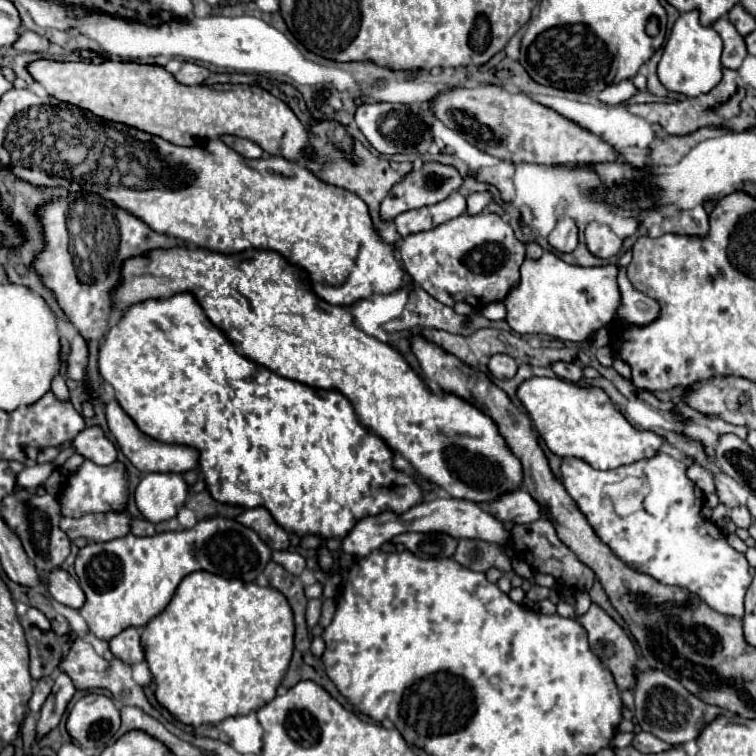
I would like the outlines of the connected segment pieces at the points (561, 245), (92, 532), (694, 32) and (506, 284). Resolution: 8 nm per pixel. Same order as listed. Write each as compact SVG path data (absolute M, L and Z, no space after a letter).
M560 219L554 231L548 235L548 243L560 253L572 253L578 247L578 229L572 219Z
M86 513L82 517L62 517L60 529L70 537L84 537L88 541L106 543L130 533L130 519L124 513Z
M688 11L678 17L674 23L670 37L664 45L662 59L658 63L658 79L660 83L674 93L682 93L686 97L700 97L710 93L722 81L722 39L712 27L704 27L698 21L698 11Z
M494 213L460 215L430 231L412 233L402 239L400 257L406 271L428 295L452 307L458 301L470 303L476 311L492 301L502 301L518 283L518 269L524 261L524 245L516 241L512 227Z

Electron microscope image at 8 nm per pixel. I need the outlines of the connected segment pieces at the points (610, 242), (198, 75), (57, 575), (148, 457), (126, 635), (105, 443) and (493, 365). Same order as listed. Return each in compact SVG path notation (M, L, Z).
M590 223L586 227L586 247L594 257L600 259L610 259L620 253L622 241L606 227L600 223Z
M186 61L180 69L180 73L176 75L176 81L182 85L202 85L208 79L210 71L194 61Z
M50 569L48 573L44 573L42 583L46 585L52 599L56 599L58 603L68 605L72 609L80 609L86 599L78 581L74 577L70 577L64 569Z
M116 399L106 403L106 421L108 421L108 429L114 435L120 451L128 457L128 461L138 471L142 471L142 473L152 473L152 471L158 471L158 473L184 473L184 471L190 471L190 469L198 467L198 453L192 447L186 447L186 445L166 445L166 443L160 443L160 441L148 437L122 411L122 407L118 405Z
M134 627L122 631L120 635L116 635L110 641L110 651L112 651L114 657L124 661L126 665L142 663L144 651L142 651L142 645L140 645L140 631L134 629Z
M86 427L72 439L70 447L96 465L112 465L116 461L116 447L106 439L100 427Z
M492 355L488 363L488 371L494 379L510 379L514 377L518 365L510 355Z

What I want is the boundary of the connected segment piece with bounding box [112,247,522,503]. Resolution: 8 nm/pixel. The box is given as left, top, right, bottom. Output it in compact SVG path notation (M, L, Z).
M160 247L128 257L122 263L120 283L112 291L112 309L124 311L146 299L168 299L178 293L192 293L206 317L220 327L250 361L314 389L332 389L348 397L360 421L372 433L382 437L392 451L404 455L424 479L442 487L452 497L488 503L500 493L514 491L522 485L520 461L506 447L496 423L488 415L452 393L438 395L428 391L426 383L408 367L394 347L360 331L346 307L318 299L304 277L300 269L292 267L274 251L248 249L238 255L226 255L204 247Z

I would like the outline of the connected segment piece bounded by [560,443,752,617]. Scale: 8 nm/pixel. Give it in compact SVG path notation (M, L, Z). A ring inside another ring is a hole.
M665 443L654 457L634 461L632 465L638 465L638 467L630 467L630 471L624 471L622 467L612 469L612 471L596 471L580 459L564 457L560 465L562 485L572 497L572 501L576 503L576 507L580 509L580 513L584 513L584 517L588 519L588 523L592 525L600 541L604 541L630 569L636 569L638 573L646 573L666 585L686 587L690 593L702 597L712 609L724 615L742 617L744 595L746 595L748 585L752 583L752 575L748 579L748 561L742 553L734 551L726 543L726 537L720 535L720 529L714 523L706 523L700 517L704 497L698 491L698 487L686 477L688 465L686 463L682 465L680 459L672 457L679 455L685 454ZM624 477L644 479L644 485L614 485L622 481Z

